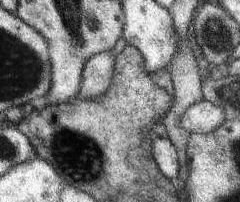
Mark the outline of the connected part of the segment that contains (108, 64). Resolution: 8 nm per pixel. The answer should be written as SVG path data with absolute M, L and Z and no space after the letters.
M103 52L92 57L83 69L84 83L81 84L80 93L75 99L71 99L71 101L77 101L77 99L95 99L104 96L107 90L112 86L116 59L117 56L114 56L113 52Z

